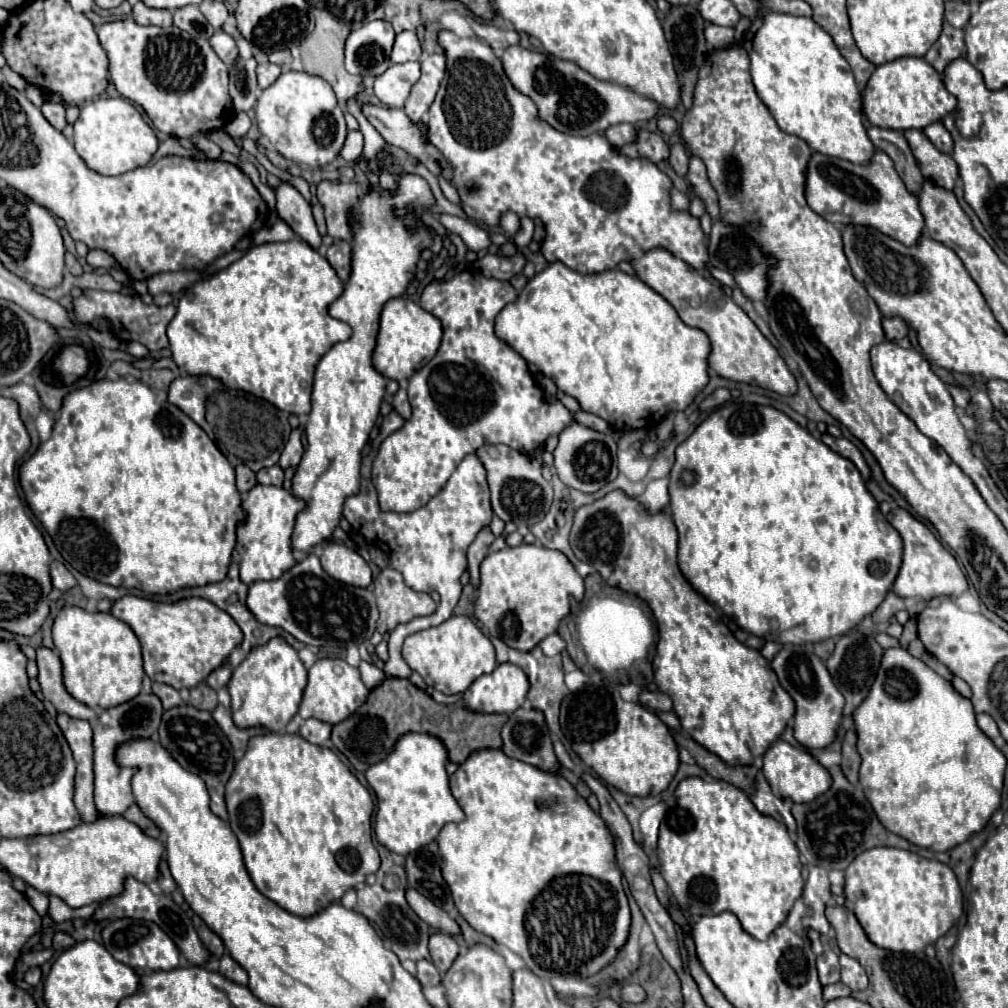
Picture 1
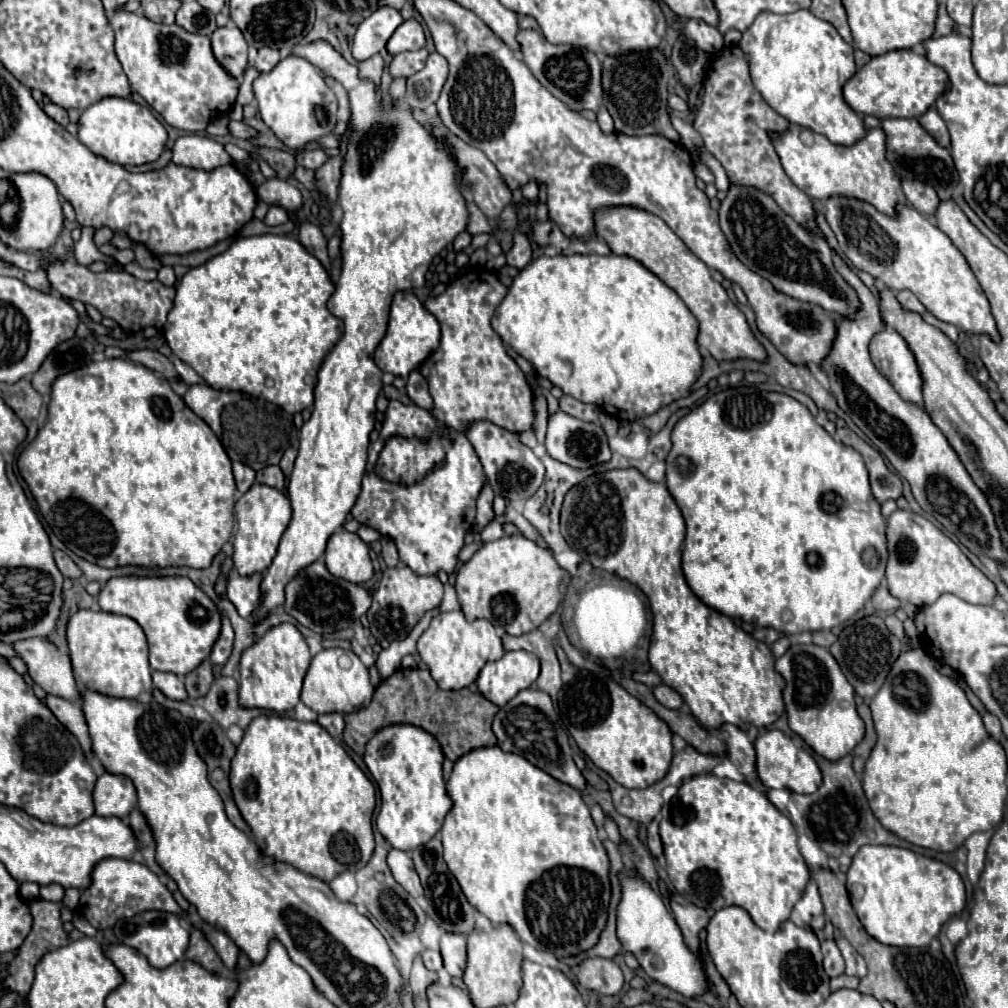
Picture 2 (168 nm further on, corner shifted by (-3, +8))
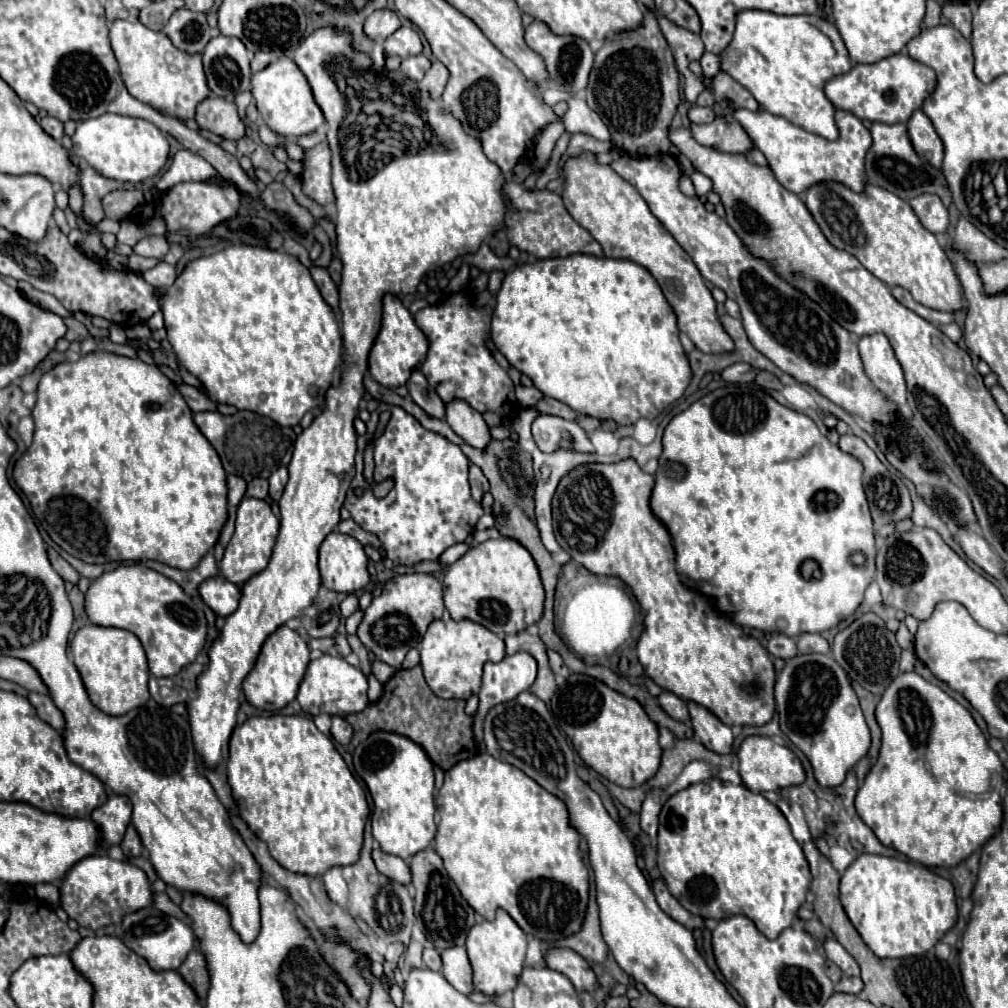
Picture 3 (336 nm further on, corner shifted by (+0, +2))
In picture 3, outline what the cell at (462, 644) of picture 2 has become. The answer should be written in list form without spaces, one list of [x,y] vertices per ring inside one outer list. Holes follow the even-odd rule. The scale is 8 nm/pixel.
[[[433,621],[421,641],[421,667],[427,685],[441,699],[467,699],[481,687],[481,673],[487,661],[501,661],[505,657],[505,643],[473,621]]]

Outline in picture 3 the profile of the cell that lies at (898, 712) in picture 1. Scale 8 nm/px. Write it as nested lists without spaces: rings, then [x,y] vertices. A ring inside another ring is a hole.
[[[915,671],[899,673],[899,677],[891,681],[877,703],[875,719],[883,731],[883,743],[877,763],[867,773],[863,787],[855,797],[859,817],[883,845],[897,849],[915,863],[939,867],[957,865],[999,829],[1003,819],[1001,789],[1005,783],[1001,759],[987,745],[987,739],[971,713],[941,687],[929,683]]]

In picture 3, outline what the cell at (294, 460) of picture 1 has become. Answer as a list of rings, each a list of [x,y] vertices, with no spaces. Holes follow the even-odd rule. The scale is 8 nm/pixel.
[[[279,467],[275,473],[269,477],[269,495],[279,501],[283,495],[283,487],[287,483],[287,467]]]

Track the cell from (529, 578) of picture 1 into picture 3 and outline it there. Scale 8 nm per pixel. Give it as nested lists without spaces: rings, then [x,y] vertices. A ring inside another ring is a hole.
[[[509,537],[489,539],[471,547],[449,567],[443,583],[445,607],[451,619],[475,621],[499,637],[521,633],[543,617],[545,589],[535,559],[519,541],[511,541]]]

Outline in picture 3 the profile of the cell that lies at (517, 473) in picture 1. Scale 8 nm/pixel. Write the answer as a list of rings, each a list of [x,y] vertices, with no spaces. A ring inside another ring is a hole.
[[[451,401],[447,405],[447,423],[467,445],[475,449],[487,449],[491,443],[491,433],[485,419],[465,401]]]

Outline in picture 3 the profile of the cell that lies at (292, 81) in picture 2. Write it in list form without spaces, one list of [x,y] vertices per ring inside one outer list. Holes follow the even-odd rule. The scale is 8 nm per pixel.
[[[281,57],[277,63],[271,63],[267,69],[255,73],[251,79],[251,91],[261,121],[281,137],[303,137],[325,125],[323,111],[315,103],[311,85],[307,85],[307,77],[289,57]]]

